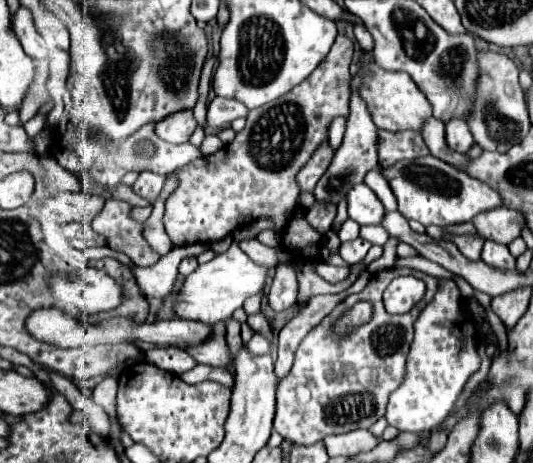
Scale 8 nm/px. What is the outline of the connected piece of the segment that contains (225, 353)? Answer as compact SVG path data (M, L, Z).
M221 322L215 326L215 336L211 340L205 340L195 346L187 346L185 352L189 352L201 364L227 368L231 364L231 354L225 342L225 324Z

